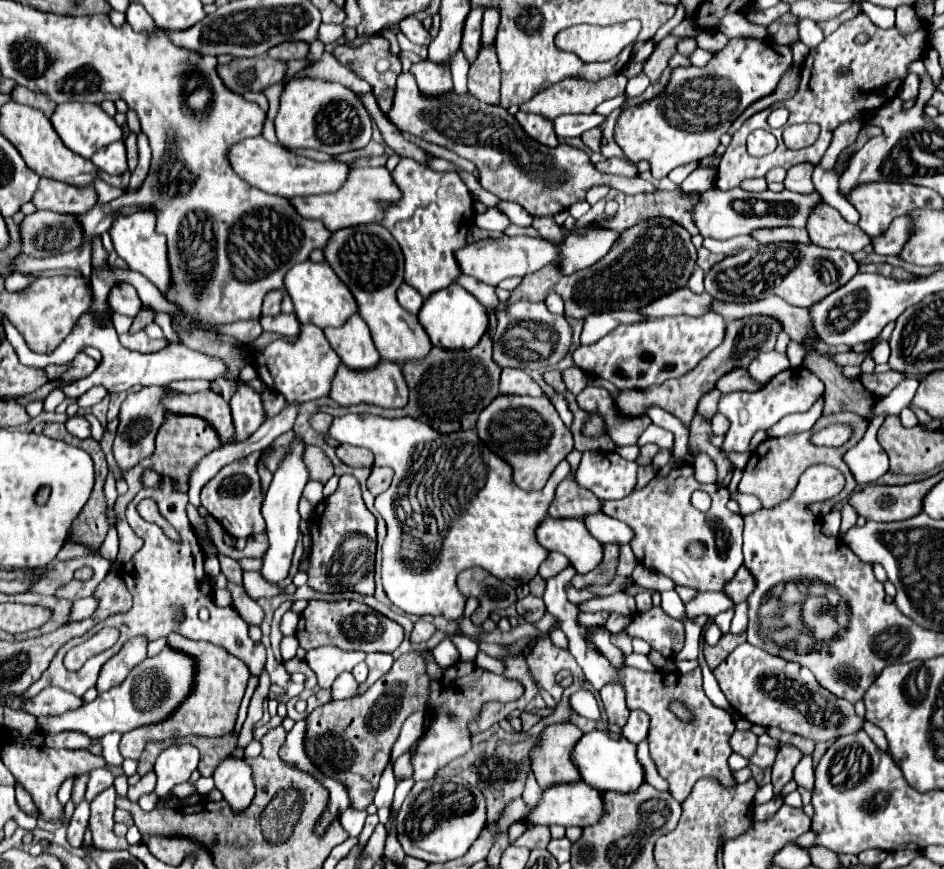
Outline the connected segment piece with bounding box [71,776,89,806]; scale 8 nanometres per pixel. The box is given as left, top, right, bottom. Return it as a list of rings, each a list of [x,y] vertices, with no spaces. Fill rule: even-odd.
[[[77,776],[77,780],[75,780],[75,786],[73,786],[73,796],[71,796],[71,800],[73,800],[73,804],[75,804],[75,806],[83,800],[87,780],[89,780],[89,776]]]

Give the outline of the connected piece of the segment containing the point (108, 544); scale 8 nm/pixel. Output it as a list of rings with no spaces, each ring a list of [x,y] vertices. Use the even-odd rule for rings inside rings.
[[[109,526],[105,542],[99,546],[99,550],[97,550],[97,552],[99,552],[101,556],[105,556],[105,558],[109,558],[109,560],[111,560],[111,571],[115,570],[115,566],[117,566],[116,558],[118,549],[119,540],[117,530]]]

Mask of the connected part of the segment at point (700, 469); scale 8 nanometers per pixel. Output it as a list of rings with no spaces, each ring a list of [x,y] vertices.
[[[705,452],[693,454],[693,468],[695,468],[695,478],[701,484],[713,484],[717,482],[717,468],[713,460]]]

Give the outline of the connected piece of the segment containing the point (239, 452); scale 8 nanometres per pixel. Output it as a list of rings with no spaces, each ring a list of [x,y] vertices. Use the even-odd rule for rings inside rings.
[[[303,324],[301,326],[301,332],[299,332],[299,340],[295,344],[287,344],[283,340],[277,340],[277,342],[271,342],[269,346],[257,352],[253,352],[253,366],[257,370],[257,376],[273,390],[281,392],[285,398],[287,398],[286,408],[273,418],[265,420],[261,424],[261,428],[249,436],[249,440],[241,442],[241,444],[227,444],[227,446],[221,446],[217,448],[217,452],[211,452],[209,456],[205,456],[205,460],[201,460],[201,464],[193,470],[193,476],[189,480],[189,502],[199,508],[199,490],[229,462],[233,460],[239,460],[239,458],[245,458],[247,454],[255,452],[255,450],[265,450],[269,444],[273,444],[273,440],[281,434],[292,430],[295,418],[298,414],[300,406],[303,402],[309,402],[309,400],[319,400],[319,398],[325,398],[329,396],[331,392],[331,384],[333,384],[333,378],[337,374],[337,368],[339,368],[341,360],[337,356],[337,352],[331,348],[329,340],[325,338],[323,330],[319,328],[313,328],[311,324]]]

